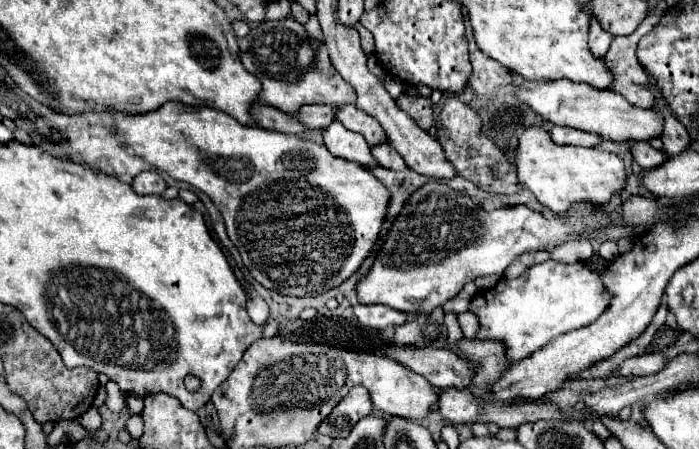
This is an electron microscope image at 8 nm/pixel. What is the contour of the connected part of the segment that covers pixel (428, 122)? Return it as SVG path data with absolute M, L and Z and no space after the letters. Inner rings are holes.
M403 94L397 98L397 106L403 108L403 112L409 114L423 130L429 130L433 126L433 102L429 98Z

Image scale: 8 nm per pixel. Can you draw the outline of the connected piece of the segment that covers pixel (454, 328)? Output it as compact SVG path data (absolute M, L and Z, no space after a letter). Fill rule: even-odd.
M445 312L445 326L447 326L447 340L449 340L449 346L453 348L455 346L455 340L463 338L461 334L461 328L459 328L459 322L457 322L457 314L455 312Z

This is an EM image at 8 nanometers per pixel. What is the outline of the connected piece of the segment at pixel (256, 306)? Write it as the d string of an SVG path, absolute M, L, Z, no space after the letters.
M245 288L245 292L247 292L247 312L249 312L251 320L259 326L265 324L269 318L269 308L267 308L265 300L253 288Z

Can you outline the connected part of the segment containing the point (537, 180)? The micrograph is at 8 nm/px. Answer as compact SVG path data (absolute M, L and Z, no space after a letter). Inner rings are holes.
M529 126L523 132L515 148L515 166L519 184L531 190L545 208L557 214L581 200L605 206L615 192L625 188L625 166L619 156L597 148L559 146L551 142L551 134L543 126Z

